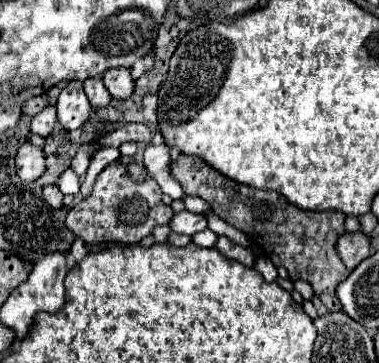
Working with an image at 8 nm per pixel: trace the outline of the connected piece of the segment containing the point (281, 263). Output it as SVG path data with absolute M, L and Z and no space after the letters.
M179 155L169 163L171 177L175 177L185 195L195 195L205 199L213 213L219 215L229 225L243 231L251 243L273 261L275 267L285 267L291 281L307 281L315 295L323 301L329 311L341 311L343 305L337 299L337 285L343 283L349 275L341 257L337 255L337 239L345 233L345 213L341 211L303 211L291 205L281 193L253 189L249 185L237 183L199 157Z

